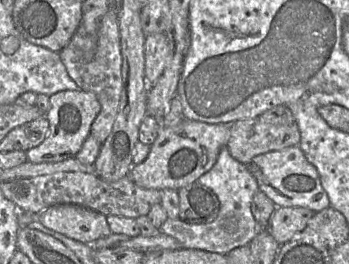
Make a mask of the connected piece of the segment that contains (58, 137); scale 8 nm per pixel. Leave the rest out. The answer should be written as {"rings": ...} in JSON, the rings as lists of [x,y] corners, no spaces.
{"rings":[[[81,89],[57,92],[49,96],[49,101],[50,109],[44,114],[49,122],[49,132],[41,144],[26,152],[27,161],[31,163],[60,162],[75,157],[87,137],[90,135],[91,125],[101,108],[95,94]]]}

